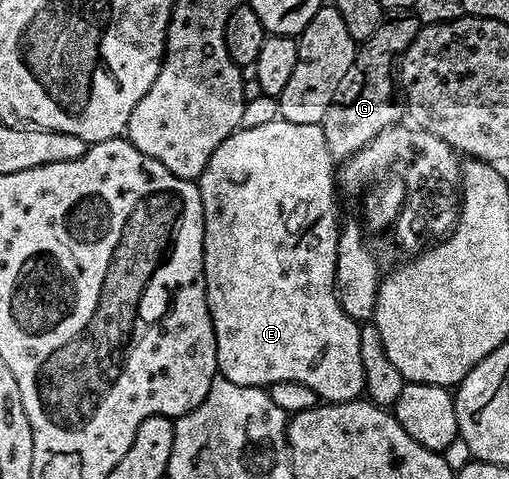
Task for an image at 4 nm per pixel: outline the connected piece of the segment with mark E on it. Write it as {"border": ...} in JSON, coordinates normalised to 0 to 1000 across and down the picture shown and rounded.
{"border":[[[550,251],[536,259],[511,259],[507,267],[472,267],[424,309],[411,342],[403,342],[399,365],[387,374],[399,436],[399,574],[407,595],[407,641],[415,653],[426,718],[428,779],[458,802],[530,810],[552,793],[576,793],[583,802],[615,810],[615,818],[623,818],[623,827],[637,841],[694,839],[715,820],[707,674],[694,670],[678,643],[670,643],[658,608],[670,455],[658,449],[662,338],[658,347],[650,305],[652,299],[639,284],[629,259],[576,259]]]}

